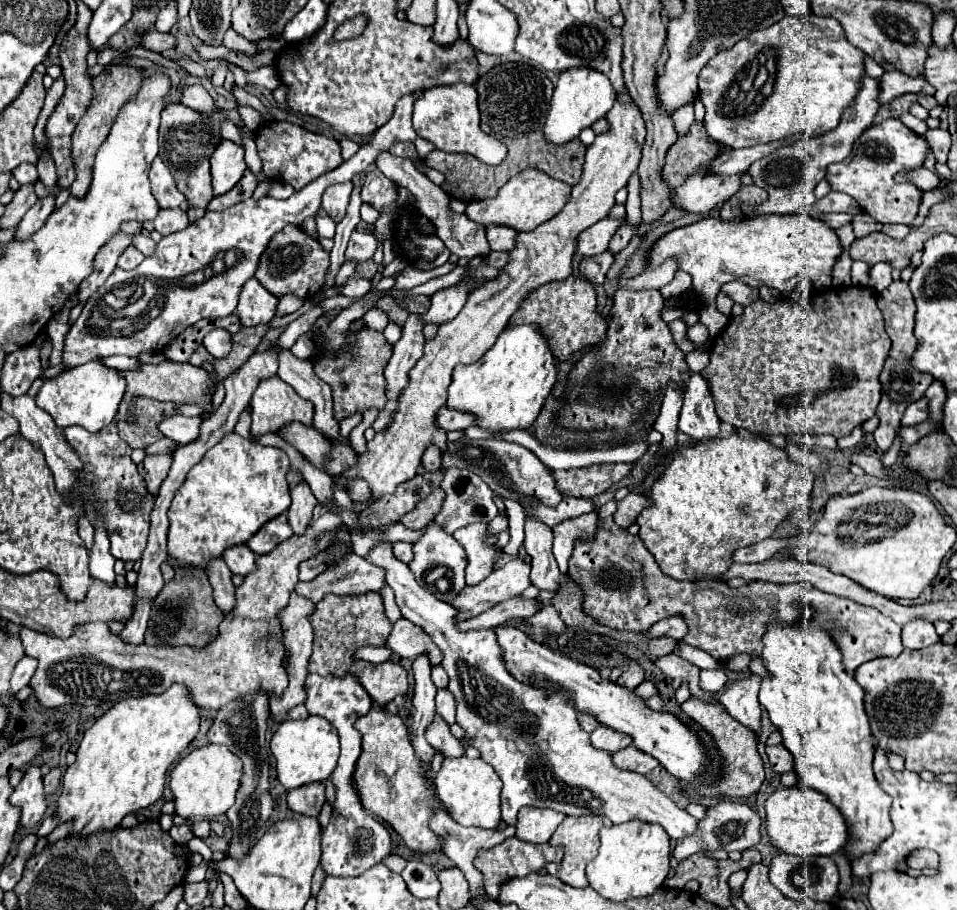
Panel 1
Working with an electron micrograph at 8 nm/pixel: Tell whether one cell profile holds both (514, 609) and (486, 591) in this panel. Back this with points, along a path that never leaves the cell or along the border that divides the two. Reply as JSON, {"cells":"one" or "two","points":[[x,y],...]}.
{"cells":"two","points":[[461,620],[481,615],[492,609],[492,607],[498,606],[498,603],[502,603],[502,601],[520,598]]}

